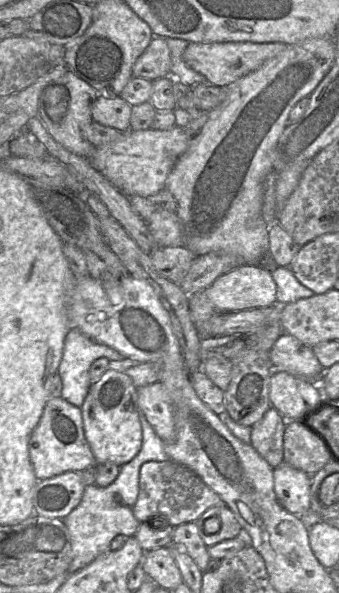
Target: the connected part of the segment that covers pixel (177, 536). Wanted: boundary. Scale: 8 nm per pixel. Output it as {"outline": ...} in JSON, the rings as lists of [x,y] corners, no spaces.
{"outline":[[[196,522],[181,524],[174,528],[173,544],[181,547],[193,559],[201,572],[206,571],[210,559],[207,546],[202,541]]]}

